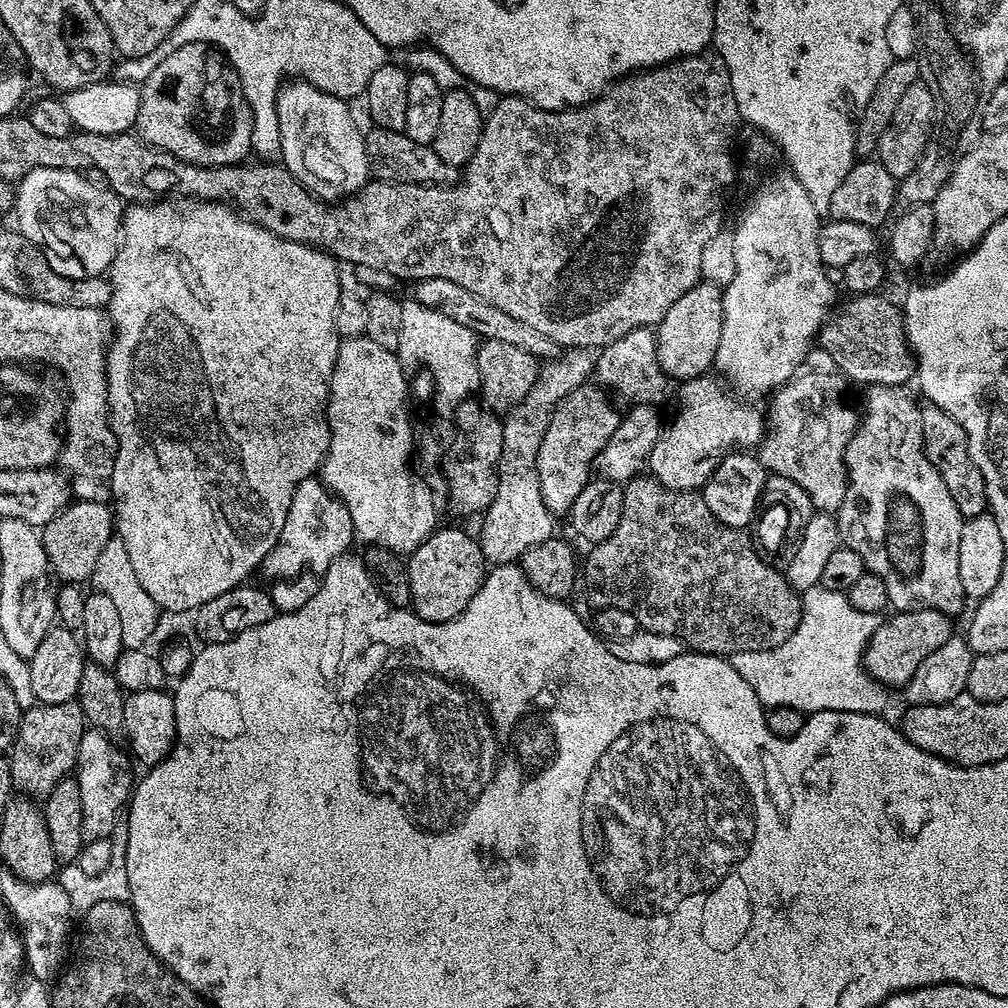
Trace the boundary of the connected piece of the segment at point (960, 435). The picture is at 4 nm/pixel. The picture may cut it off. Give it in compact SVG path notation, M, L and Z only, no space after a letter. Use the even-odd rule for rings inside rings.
M925 403L920 413L922 414L924 453L928 455L930 462L938 470L938 474L942 474L942 482L946 482L946 490L950 490L950 496L954 498L961 516L967 518L985 515L988 508L986 482L982 478L982 470L978 470L970 454L966 430L937 404Z

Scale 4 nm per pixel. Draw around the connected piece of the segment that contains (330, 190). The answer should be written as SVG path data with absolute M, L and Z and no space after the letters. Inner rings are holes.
M299 78L285 83L276 93L276 117L280 131L280 154L282 163L303 188L308 189L318 200L340 202L357 193L370 180L368 155L364 145L365 133L360 132L356 120L345 101L339 100L331 92L318 90L313 84L307 84Z

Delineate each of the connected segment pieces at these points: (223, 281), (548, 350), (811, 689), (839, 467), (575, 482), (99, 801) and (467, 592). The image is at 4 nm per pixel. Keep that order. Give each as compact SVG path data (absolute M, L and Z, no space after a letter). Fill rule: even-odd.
M164 198L159 202L132 202L125 207L122 235L116 250L116 257L106 273L108 285L112 288L106 315L114 329L112 339L108 345L108 361L106 382L108 383L108 421L116 435L116 457L112 471L112 496L117 500L114 504L114 532L126 546L126 554L130 554L130 562L134 566L134 574L138 574L138 582L142 582L142 590L154 598L156 607L168 612L188 612L202 607L210 598L218 598L218 594L226 594L226 590L234 590L239 584L245 583L252 571L263 565L266 554L278 542L278 534L282 534L282 526L286 526L286 514L292 505L294 490L298 490L301 482L309 479L324 463L324 455L328 452L330 430L328 429L328 387L332 381L332 371L338 358L341 336L336 333L336 307L342 291L340 272L336 257L329 256L322 248L310 244L299 244L293 240L283 240L265 228L259 228L251 220L245 218L233 205L218 200L189 200L187 198Z
M426 278L415 281L414 288L414 299L418 303L430 310L438 310L438 314L446 314L446 318L454 318L454 322L475 332L481 341L506 342L510 346L518 346L518 350L526 350L526 354L541 361L551 360L562 351L560 345L554 342L554 338L546 338L546 334L538 334L538 330L534 330L534 326L529 326L527 322L498 310L498 306L490 306L490 302L482 302L482 298L470 294L470 290L458 286L458 282L450 282L447 278Z
M819 586L802 594L802 615L794 634L770 650L742 650L730 657L734 670L750 682L765 709L790 706L811 714L822 710L881 715L889 689L864 671L864 651L878 617L854 610L847 595Z
M801 371L775 389L772 406L766 410L766 431L758 445L758 459L771 475L798 482L810 494L815 511L835 514L846 498L844 455L861 413L848 401L849 381L839 371L831 371Z
M589 382L583 384L578 390L566 394L566 398L560 400L560 404L554 410L550 418L550 426L546 426L546 435L542 437L542 446L538 446L536 455L536 469L540 475L540 489L546 506L552 511L553 517L567 517L574 506L574 498L582 494L582 490L588 485L594 476L594 461L602 446L610 442L610 434L618 430L622 419L621 413L616 413L616 408L611 404L609 393L603 387Z
M89 727L78 742L78 758L74 775L78 790L82 793L82 834L85 841L107 840L113 834L116 823L121 823L122 813L131 797L134 775L128 769L129 757L113 737ZM128 759L128 760L127 760Z
M437 527L411 552L406 563L412 595L411 611L431 624L441 624L462 614L462 610L470 606L470 598L478 594L486 575L486 561L479 539L460 528Z

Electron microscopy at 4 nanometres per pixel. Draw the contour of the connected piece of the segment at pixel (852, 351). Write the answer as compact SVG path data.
M884 294L853 295L848 299L852 300L846 301L844 308L837 307L824 321L818 337L819 347L820 344L824 347L825 354L837 364L833 365L853 385L907 385L907 380L915 377L917 362L909 349L908 335L904 333L901 305L887 300Z

